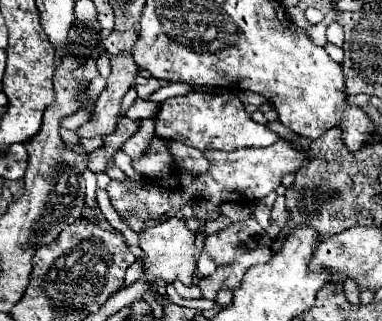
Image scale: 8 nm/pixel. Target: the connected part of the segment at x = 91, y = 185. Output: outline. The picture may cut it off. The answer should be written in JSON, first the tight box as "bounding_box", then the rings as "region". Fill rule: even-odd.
{"bounding_box":[84,170,96,206],"region":[[[86,170],[84,178],[86,178],[86,206],[96,206],[96,176],[92,170]]]}

